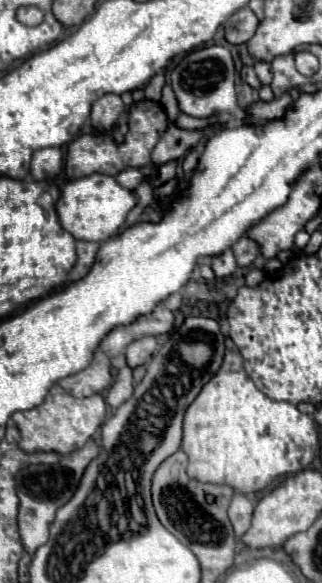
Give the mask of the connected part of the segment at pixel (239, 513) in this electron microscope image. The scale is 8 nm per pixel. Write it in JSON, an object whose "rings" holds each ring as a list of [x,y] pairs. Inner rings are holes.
{"rings":[[[236,493],[232,499],[232,505],[230,505],[230,511],[228,511],[236,537],[242,537],[248,531],[248,527],[252,523],[252,513],[254,513],[254,503],[248,497]]]}

